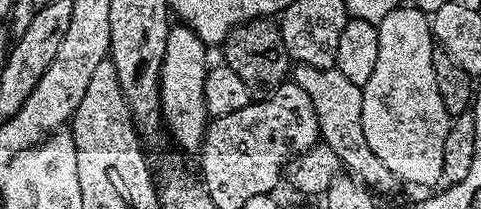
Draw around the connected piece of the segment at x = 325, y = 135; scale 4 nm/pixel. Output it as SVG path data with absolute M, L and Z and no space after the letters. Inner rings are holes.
M302 64L294 67L293 81L301 88L305 88L305 92L309 92L309 96L313 100L313 108L317 112L319 137L325 144L329 144L330 148L333 148L342 165L347 170L351 169L348 171L372 191L391 190L397 186L395 174L389 172L389 168L385 168L385 164L381 164L381 160L373 152L373 148L369 148L369 144L365 140L361 122L363 108L361 87L353 84L353 80L349 80L349 76L345 76L337 68L318 70Z

